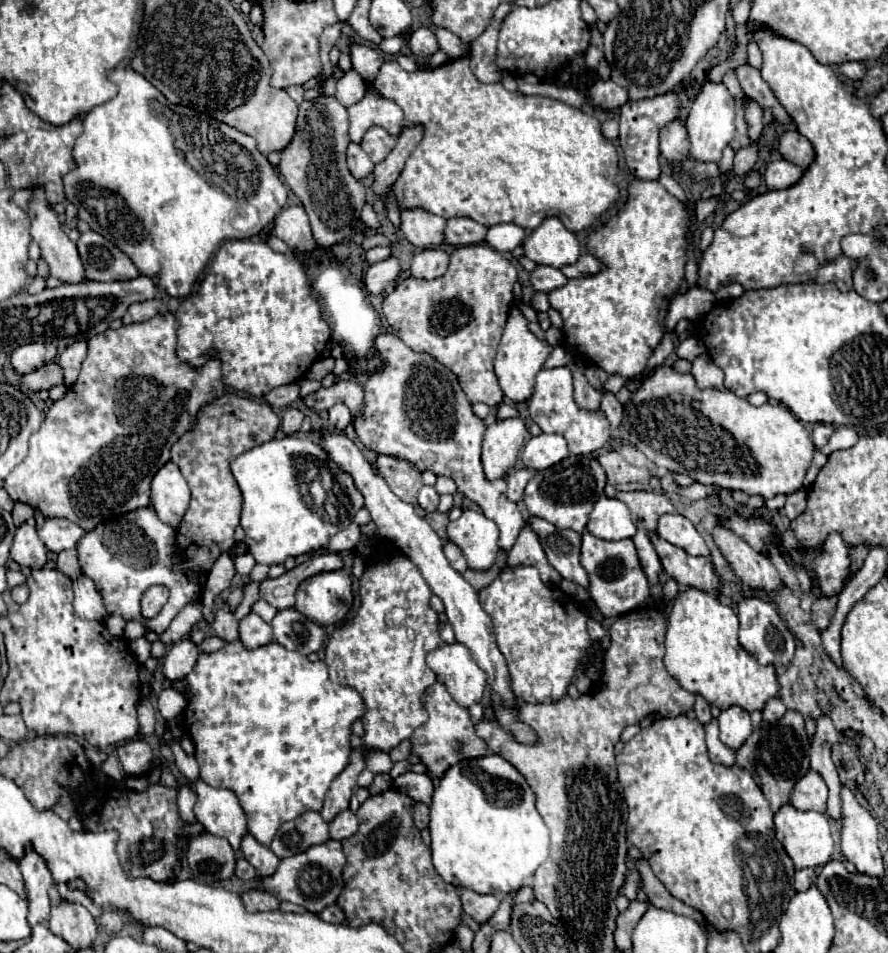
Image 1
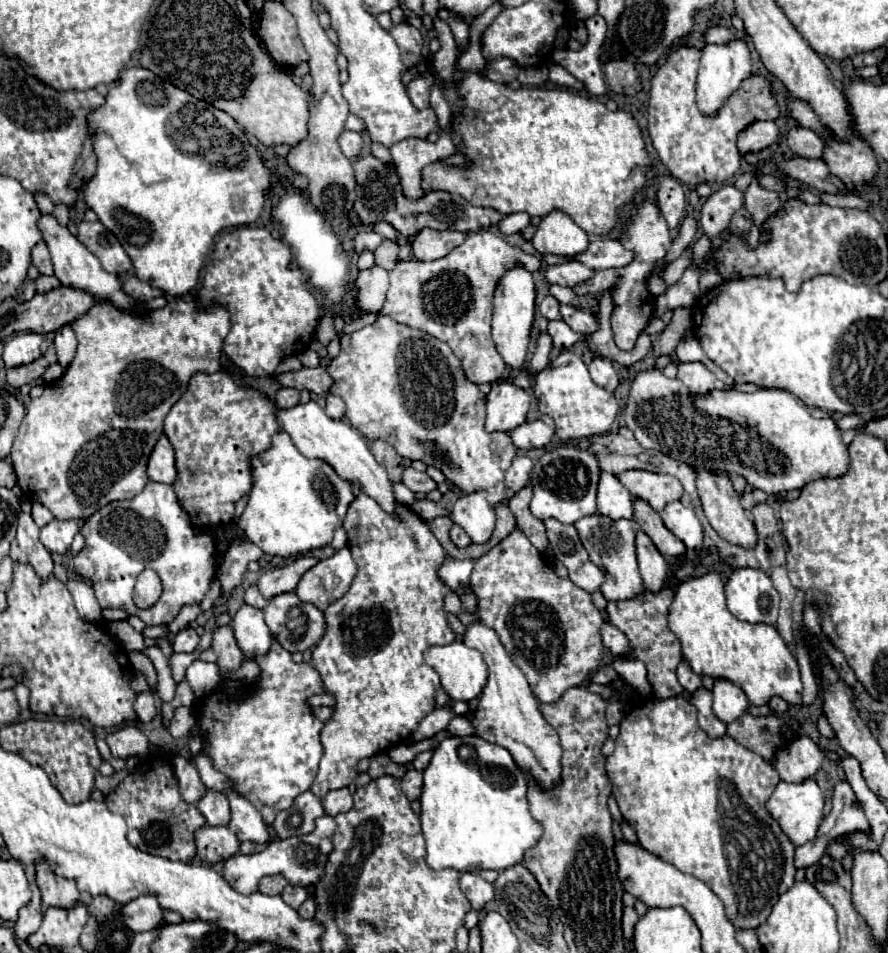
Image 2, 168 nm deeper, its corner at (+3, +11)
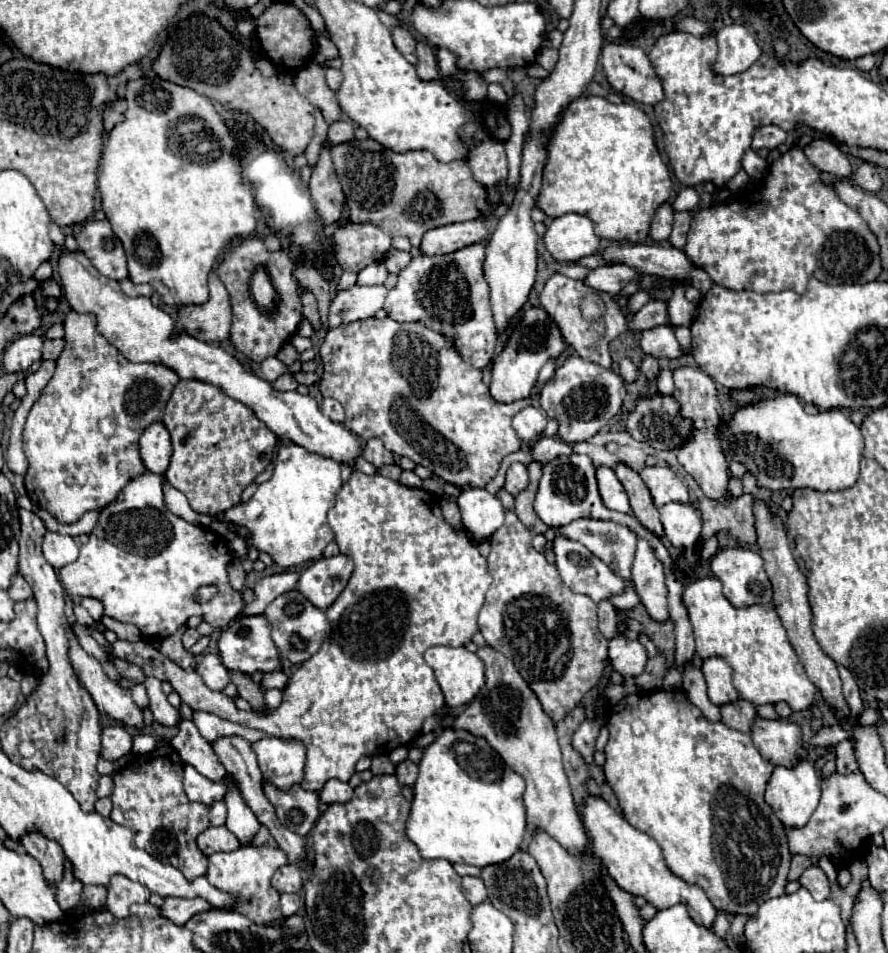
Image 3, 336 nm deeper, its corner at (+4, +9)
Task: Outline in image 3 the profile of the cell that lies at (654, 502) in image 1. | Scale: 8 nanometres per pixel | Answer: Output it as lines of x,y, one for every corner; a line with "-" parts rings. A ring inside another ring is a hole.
652,466
640,470
642,480
646,482
652,500
656,506
664,506
668,502
688,502
688,488
668,466

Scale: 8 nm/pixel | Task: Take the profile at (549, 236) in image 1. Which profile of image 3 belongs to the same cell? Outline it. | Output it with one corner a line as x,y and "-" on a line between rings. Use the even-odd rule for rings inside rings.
564,214
552,220
544,244
558,262
578,262
598,252
600,238
594,234
594,222
590,218
582,214

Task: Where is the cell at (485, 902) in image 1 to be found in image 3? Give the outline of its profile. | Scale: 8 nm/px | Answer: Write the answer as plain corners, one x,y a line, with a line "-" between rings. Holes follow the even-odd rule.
464,876
462,878
462,886
464,886
464,896
466,900
476,906
480,902
484,902
488,898
486,894
486,886
482,882
482,878
476,878
476,876

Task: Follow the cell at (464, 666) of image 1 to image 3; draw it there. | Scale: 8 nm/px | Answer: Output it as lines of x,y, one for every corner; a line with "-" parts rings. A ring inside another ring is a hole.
432,646
424,660
436,674
448,710
468,704
484,686
484,662
466,648

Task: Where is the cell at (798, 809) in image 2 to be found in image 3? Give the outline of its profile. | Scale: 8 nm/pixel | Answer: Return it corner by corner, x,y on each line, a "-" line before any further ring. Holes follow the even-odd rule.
800,758
794,766
776,766
768,784
766,784
766,802
774,808
776,816
782,820
786,828
802,828
812,812
816,810
820,800
820,780
816,776
814,764
806,758

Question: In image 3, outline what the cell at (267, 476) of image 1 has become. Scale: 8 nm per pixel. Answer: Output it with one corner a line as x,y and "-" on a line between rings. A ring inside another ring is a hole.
288,444
278,452
272,478
260,484
248,502
226,510
226,520
248,528
250,544
270,554
278,566
292,568
308,560
318,560
334,540
326,514
340,486
340,464
336,460
308,452
298,444

